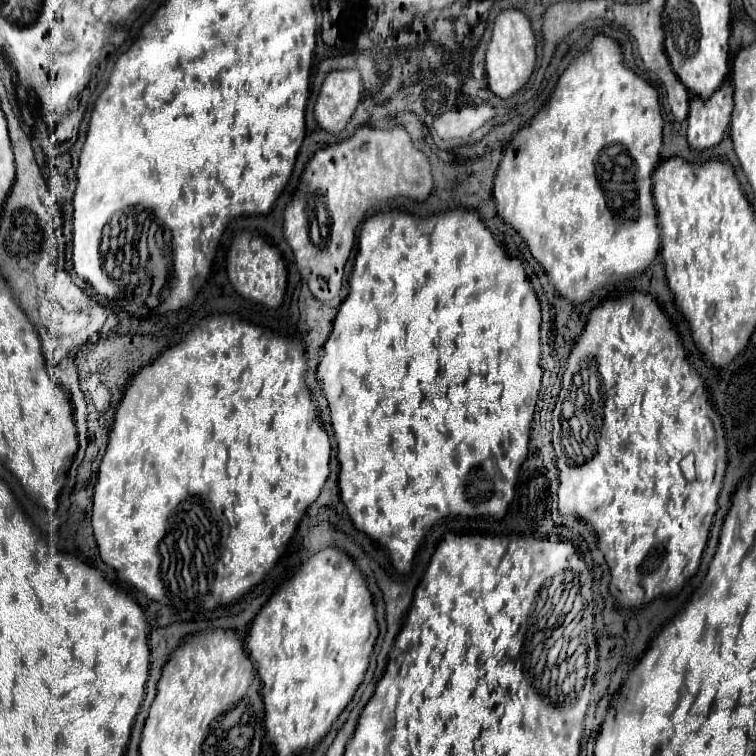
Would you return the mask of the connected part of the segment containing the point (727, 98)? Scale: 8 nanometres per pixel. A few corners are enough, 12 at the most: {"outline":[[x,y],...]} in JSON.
{"outline":[[730,82],[690,100],[694,150],[722,140],[734,108]]}

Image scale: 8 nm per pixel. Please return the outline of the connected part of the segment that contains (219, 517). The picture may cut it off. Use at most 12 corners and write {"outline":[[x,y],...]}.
{"outline":[[298,336],[136,372],[100,556],[176,610],[266,576],[330,474]]}

